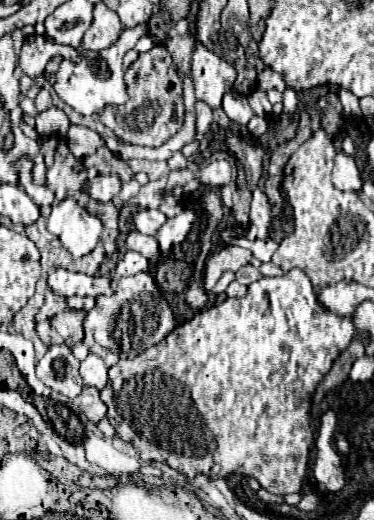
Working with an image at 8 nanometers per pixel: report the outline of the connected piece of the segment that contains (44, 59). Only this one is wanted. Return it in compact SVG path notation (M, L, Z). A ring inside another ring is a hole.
M33 34L33 38L24 40L23 48L21 48L18 55L19 68L31 78L36 78L44 73L47 62L61 54L63 58L71 58L71 60L77 60L77 50L71 48L71 46L55 46L47 40L41 42L41 36ZM45 44L45 46L43 46Z

